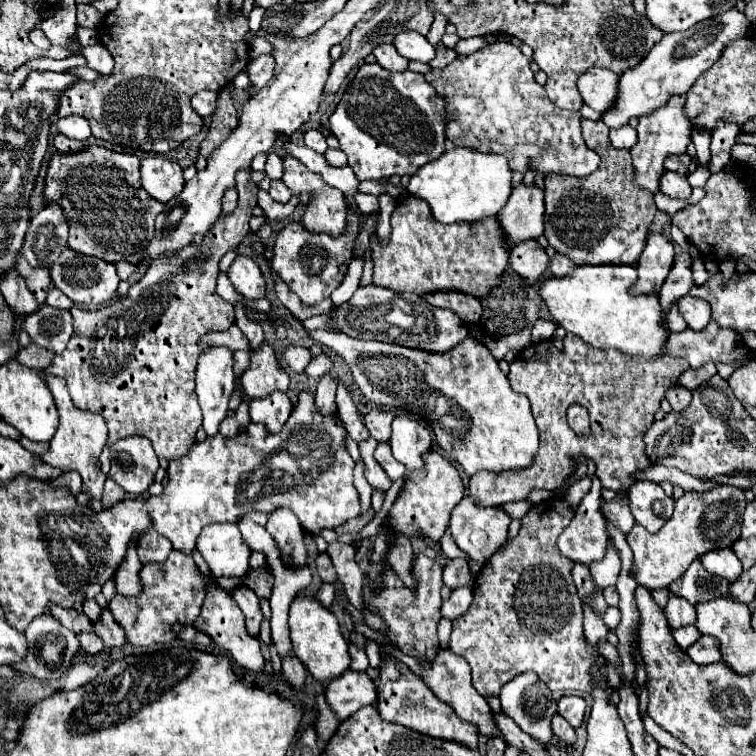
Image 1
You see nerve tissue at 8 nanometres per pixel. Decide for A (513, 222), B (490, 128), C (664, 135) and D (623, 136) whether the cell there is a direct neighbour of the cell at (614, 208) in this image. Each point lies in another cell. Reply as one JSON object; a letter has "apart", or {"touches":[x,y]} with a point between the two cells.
{"A":{"touches":[544,199]},"B":{"touches":[589,149]},"C":{"touches":[631,177]},"D":{"touches":[613,145]}}

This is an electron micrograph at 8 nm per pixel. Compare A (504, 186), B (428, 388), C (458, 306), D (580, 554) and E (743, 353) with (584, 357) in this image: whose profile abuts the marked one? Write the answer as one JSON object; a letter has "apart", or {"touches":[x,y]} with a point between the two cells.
{"A":"apart","B":{"touches":[535,425]},"C":"apart","D":{"touches":[598,480]},"E":{"touches":[679,358]}}

